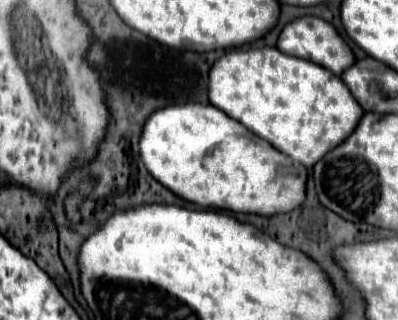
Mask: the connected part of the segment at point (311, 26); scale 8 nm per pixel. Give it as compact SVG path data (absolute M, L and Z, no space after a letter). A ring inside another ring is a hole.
M304 16L304 18L298 18L290 24L286 24L280 38L278 38L278 50L284 52L284 54L290 54L290 56L296 56L296 58L316 62L316 64L328 68L334 74L342 74L356 60L352 48L338 34L338 30L330 22L326 22L322 18L316 18L316 16Z

